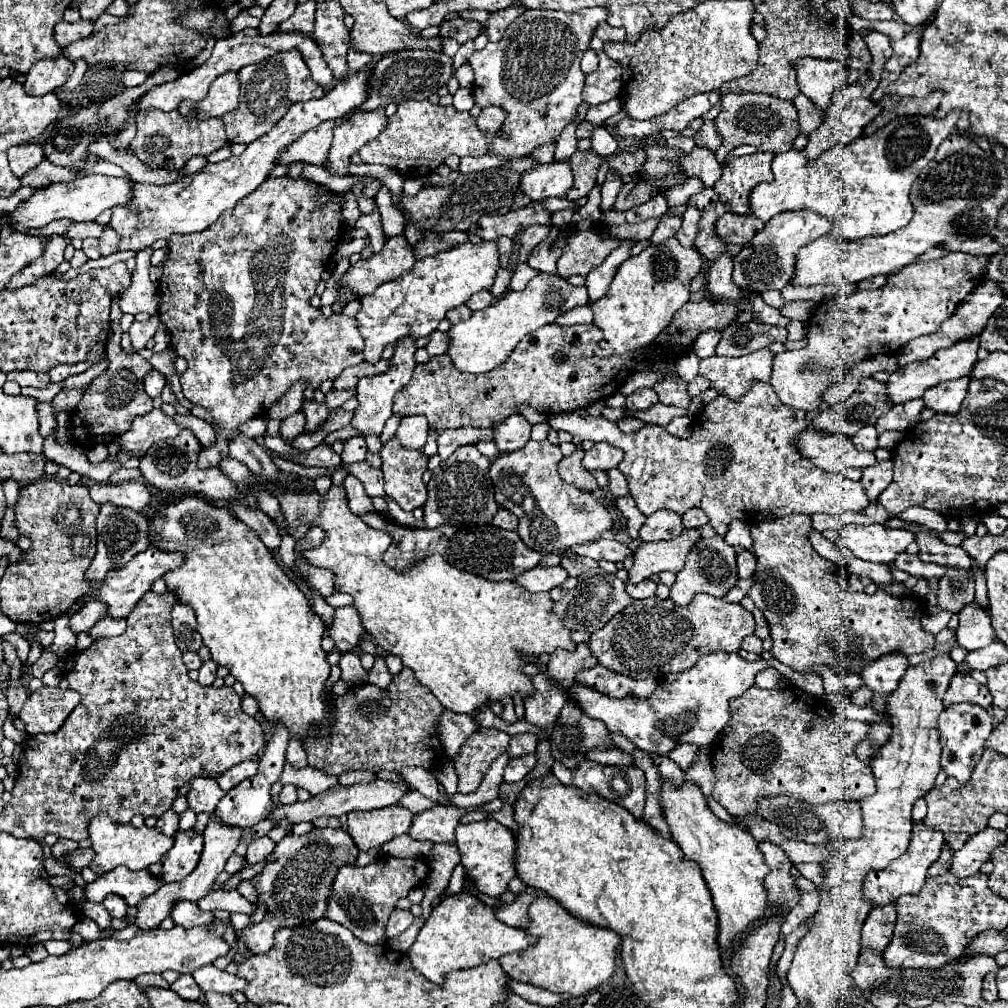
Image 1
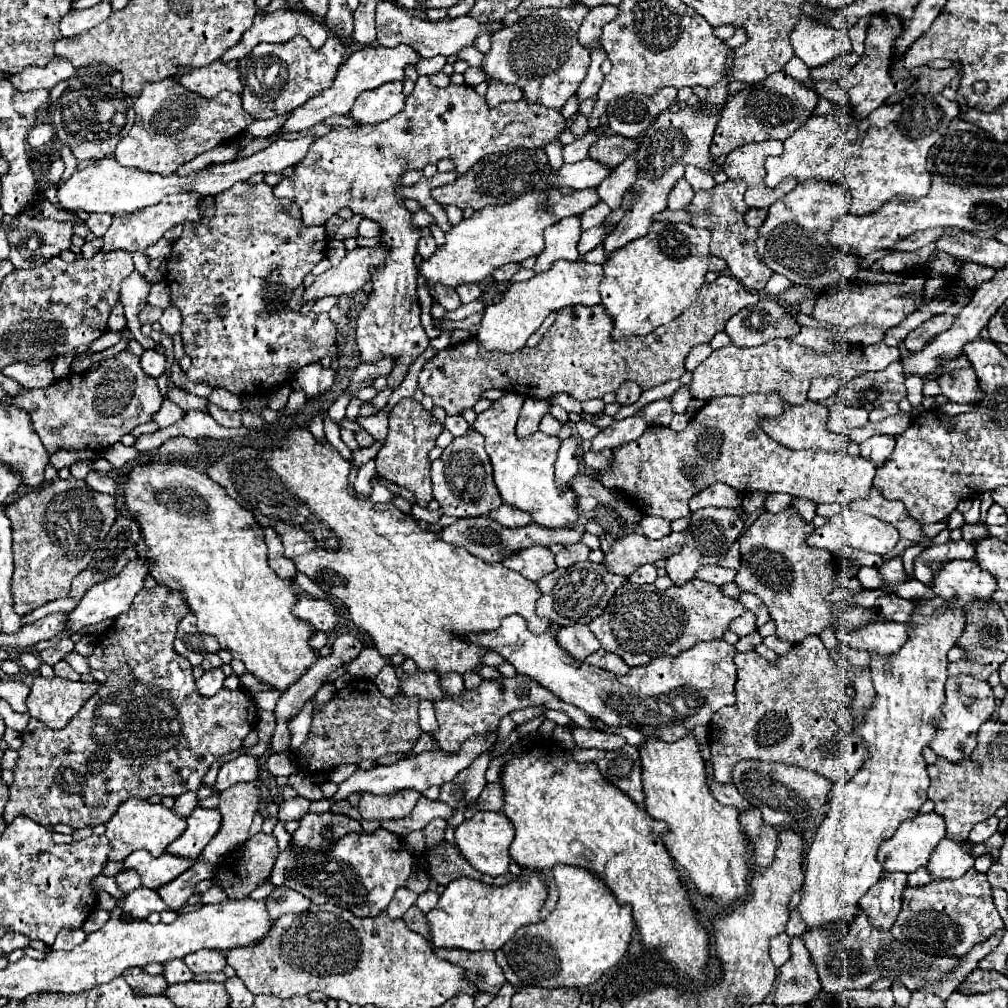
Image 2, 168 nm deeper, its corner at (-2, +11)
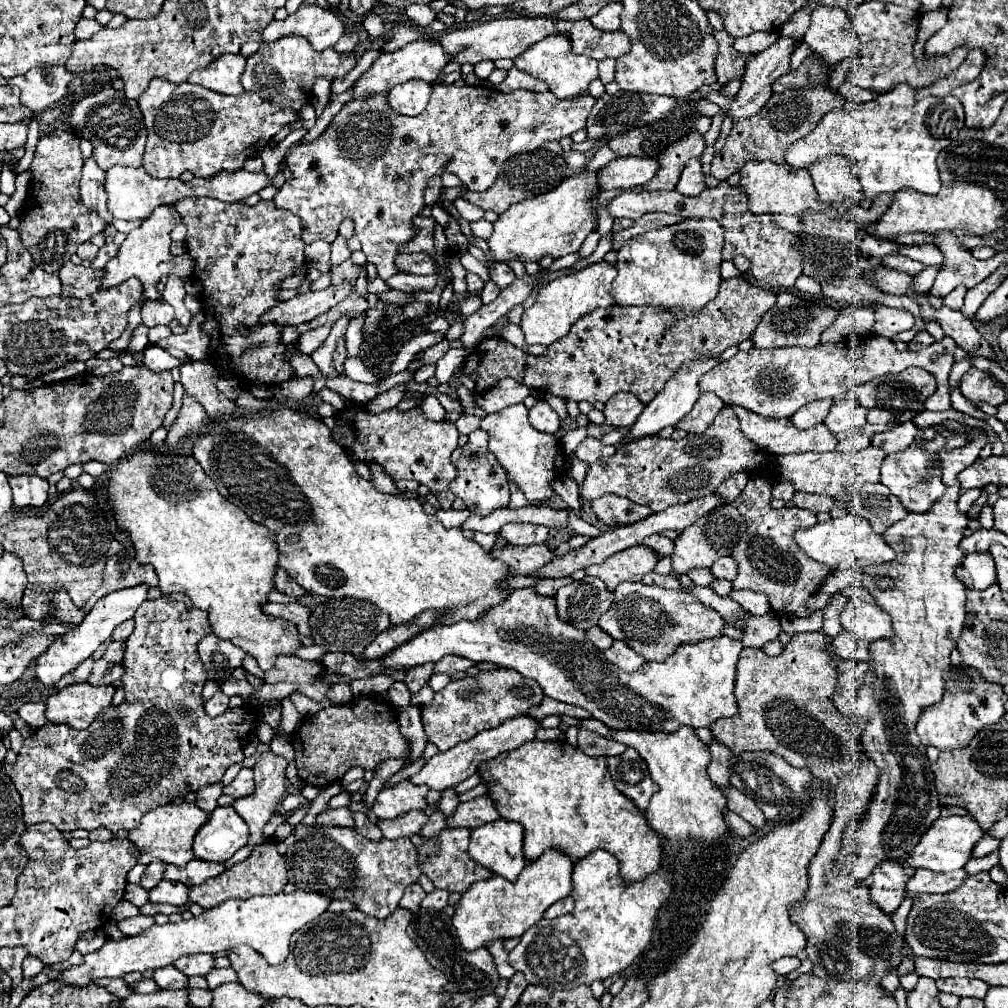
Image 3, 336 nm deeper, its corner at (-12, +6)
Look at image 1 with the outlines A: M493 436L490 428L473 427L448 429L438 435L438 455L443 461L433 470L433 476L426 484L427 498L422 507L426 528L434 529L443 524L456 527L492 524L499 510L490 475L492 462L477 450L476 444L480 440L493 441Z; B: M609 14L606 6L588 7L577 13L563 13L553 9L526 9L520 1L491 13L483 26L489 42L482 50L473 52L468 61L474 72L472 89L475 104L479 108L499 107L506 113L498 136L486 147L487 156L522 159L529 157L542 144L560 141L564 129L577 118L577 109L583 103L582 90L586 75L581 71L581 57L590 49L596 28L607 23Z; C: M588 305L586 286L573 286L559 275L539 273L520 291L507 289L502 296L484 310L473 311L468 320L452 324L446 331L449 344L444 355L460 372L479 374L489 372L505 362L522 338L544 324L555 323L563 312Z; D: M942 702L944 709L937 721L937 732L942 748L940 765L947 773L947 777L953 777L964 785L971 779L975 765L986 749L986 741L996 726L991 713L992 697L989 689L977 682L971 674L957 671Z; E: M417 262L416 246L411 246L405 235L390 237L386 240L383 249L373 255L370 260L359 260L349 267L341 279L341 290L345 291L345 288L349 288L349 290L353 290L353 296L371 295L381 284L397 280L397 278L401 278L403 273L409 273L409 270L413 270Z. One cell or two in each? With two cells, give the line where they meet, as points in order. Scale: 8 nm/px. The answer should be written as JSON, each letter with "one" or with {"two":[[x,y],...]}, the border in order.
{"A":{"two":[[475,444],[465,443],[443,460]]},"B":{"two":[[526,9],[503,31],[497,41],[489,42]]},"C":"one","D":{"two":[[944,708],[954,703],[967,702],[990,710]]},"E":"one"}

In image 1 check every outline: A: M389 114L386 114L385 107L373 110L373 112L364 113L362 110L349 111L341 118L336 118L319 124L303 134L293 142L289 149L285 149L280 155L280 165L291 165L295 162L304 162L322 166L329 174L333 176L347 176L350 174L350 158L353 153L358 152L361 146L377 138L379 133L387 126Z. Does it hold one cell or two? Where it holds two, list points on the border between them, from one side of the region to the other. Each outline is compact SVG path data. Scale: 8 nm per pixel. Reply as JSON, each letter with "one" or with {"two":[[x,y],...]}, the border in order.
{"A":{"two":[[352,111],[342,123],[339,123],[333,129],[330,146],[324,163],[321,165]]}}

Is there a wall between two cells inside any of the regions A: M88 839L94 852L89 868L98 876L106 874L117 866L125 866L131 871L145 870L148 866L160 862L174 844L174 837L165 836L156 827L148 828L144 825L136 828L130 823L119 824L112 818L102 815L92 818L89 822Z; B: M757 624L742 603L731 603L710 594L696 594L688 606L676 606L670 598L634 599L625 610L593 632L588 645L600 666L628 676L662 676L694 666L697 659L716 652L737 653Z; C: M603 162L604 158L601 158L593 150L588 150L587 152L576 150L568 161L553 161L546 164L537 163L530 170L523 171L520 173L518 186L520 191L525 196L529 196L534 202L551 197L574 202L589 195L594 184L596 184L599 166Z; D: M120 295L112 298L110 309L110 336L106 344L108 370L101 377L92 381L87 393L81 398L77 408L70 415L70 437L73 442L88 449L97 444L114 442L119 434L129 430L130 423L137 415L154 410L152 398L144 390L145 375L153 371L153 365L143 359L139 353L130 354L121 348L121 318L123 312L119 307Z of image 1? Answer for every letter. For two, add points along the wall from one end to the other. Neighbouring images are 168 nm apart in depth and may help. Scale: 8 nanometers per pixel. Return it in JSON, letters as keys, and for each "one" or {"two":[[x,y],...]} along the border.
{"A":"one","B":"one","C":{"two":[[568,161],[572,174],[572,184],[564,198]]},"D":"one"}

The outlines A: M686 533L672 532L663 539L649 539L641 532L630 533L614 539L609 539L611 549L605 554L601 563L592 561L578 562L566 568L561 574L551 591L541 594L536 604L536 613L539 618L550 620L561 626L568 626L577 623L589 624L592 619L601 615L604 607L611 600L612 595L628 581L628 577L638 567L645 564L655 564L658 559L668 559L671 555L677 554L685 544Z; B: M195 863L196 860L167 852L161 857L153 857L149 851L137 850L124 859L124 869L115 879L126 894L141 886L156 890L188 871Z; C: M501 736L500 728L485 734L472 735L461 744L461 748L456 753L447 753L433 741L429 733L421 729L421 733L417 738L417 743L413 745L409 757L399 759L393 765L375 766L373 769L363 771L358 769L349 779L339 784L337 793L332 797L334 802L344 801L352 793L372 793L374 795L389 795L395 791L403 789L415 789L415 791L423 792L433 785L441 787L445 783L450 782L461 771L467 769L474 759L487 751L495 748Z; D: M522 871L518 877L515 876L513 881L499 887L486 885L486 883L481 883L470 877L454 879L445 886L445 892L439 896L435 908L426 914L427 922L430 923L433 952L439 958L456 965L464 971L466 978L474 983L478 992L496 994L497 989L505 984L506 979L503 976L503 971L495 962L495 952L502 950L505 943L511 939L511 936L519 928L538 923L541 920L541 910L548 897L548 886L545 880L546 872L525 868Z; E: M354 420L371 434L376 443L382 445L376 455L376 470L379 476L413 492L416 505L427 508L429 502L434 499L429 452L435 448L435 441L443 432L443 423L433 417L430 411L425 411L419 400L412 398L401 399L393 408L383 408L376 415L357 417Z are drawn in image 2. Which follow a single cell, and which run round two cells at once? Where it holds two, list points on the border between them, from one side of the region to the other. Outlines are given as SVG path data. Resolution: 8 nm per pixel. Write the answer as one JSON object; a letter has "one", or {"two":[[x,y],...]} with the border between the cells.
{"A":{"two":[[601,564],[609,572],[627,578]]},"B":{"two":[[124,868],[135,870],[141,879],[142,885]]},"C":{"two":[[440,748],[423,750],[419,754],[410,754]]},"D":{"two":[[432,946],[453,947],[471,951],[486,949],[494,952]]},"E":{"two":[[392,408],[388,414],[387,434],[383,446]]}}

